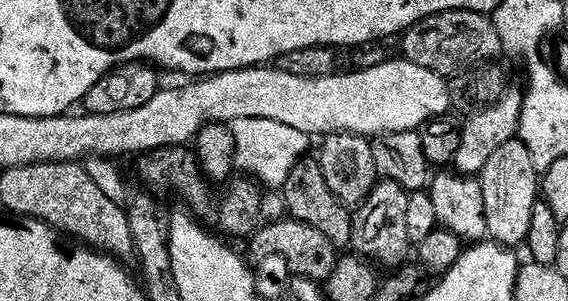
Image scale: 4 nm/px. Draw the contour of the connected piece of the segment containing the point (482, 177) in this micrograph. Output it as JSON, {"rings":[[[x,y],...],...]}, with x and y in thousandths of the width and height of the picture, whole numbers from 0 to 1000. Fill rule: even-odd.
{"rings":[[[914,465],[884,478],[842,588],[849,611],[849,664],[856,664],[859,791],[889,824],[921,821],[930,801],[940,678],[954,645],[954,591],[940,558],[933,505]]]}

